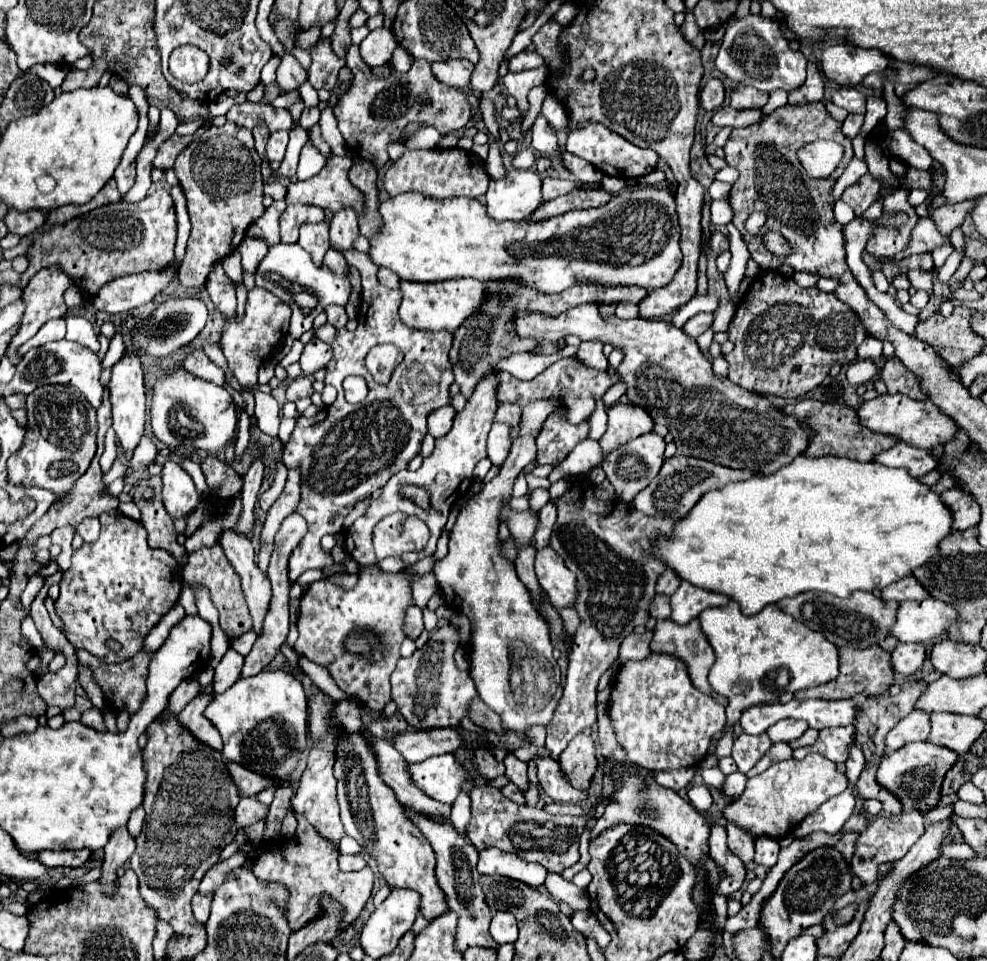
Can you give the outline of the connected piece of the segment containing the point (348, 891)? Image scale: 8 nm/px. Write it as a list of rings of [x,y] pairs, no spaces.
[[[300,814],[296,816],[298,816],[298,826],[296,826],[294,838],[286,838],[286,840],[270,844],[252,862],[252,872],[260,882],[266,882],[266,884],[276,882],[286,886],[288,902],[284,906],[284,914],[292,932],[300,930],[300,926],[310,924],[314,918],[318,918],[324,912],[324,906],[322,906],[324,894],[330,894],[330,898],[342,906],[342,912],[344,912],[342,930],[344,930],[360,916],[364,904],[368,902],[374,874],[368,866],[358,872],[342,872],[338,868],[338,852],[328,842],[324,842],[318,836],[318,832]]]

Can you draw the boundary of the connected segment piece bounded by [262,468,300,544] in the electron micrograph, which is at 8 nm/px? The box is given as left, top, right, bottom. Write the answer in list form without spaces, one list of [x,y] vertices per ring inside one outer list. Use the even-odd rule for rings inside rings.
[[[292,468],[288,470],[286,486],[282,490],[282,496],[274,502],[274,506],[268,512],[268,518],[262,528],[262,544],[272,544],[274,536],[282,524],[282,520],[296,510],[300,502],[300,470]]]

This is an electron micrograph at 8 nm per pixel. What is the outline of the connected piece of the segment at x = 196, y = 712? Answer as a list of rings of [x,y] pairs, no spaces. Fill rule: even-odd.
[[[200,694],[178,716],[182,716],[182,726],[186,726],[186,730],[190,730],[190,734],[194,734],[194,738],[198,738],[204,746],[210,746],[212,750],[222,752],[222,738],[220,738],[218,730],[202,716],[202,712],[210,704],[210,700],[212,700],[212,696]]]

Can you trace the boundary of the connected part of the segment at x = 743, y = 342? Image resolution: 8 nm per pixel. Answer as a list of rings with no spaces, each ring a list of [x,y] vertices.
[[[762,270],[750,284],[748,292],[740,300],[736,314],[728,326],[728,338],[734,342],[734,350],[726,354],[728,378],[740,388],[756,394],[772,394],[780,398],[798,398],[814,390],[826,376],[834,362],[850,364],[856,360],[856,348],[868,336],[862,320],[834,292],[822,292],[818,288],[802,288],[790,276],[776,270]]]

